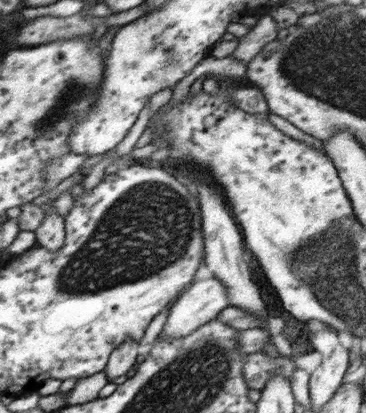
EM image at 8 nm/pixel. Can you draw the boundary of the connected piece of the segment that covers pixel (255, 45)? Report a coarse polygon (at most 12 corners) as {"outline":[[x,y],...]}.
{"outline":[[262,17],[231,56],[249,65],[265,44],[280,38],[279,24]]}

